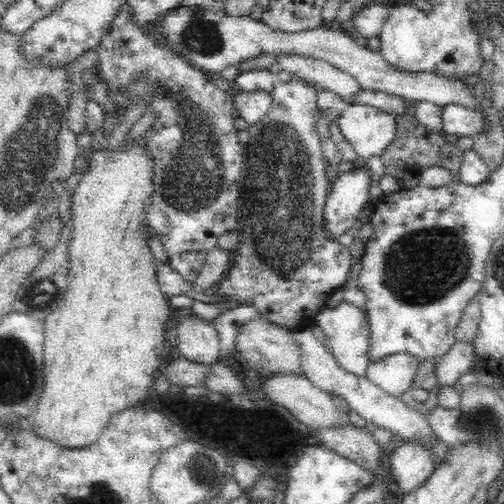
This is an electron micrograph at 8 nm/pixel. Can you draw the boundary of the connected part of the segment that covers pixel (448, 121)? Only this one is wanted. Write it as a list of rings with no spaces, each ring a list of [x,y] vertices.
[[[456,103],[442,107],[442,119],[444,120],[444,134],[454,136],[476,136],[483,133],[487,126],[486,118],[476,108],[471,109]]]

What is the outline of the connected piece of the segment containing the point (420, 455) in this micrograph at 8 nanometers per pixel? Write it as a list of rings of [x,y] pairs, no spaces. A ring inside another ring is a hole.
[[[404,442],[390,454],[389,476],[402,494],[420,488],[435,472],[430,453],[415,442]]]

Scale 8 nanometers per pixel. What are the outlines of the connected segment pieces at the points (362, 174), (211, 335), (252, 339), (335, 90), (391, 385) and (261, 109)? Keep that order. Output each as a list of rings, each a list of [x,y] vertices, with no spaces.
[[[366,167],[353,168],[339,176],[330,183],[330,189],[323,208],[323,233],[326,240],[336,240],[344,234],[348,234],[350,228],[354,228],[354,222],[358,219],[364,205],[369,204],[368,190],[370,189],[370,173]]]
[[[192,314],[182,320],[177,328],[176,348],[180,357],[208,366],[219,360],[220,338],[212,322]]]
[[[264,316],[250,318],[244,322],[236,334],[236,350],[242,354],[248,364],[260,374],[284,374],[292,372],[302,375],[300,363],[298,363],[298,347],[292,339],[292,330],[269,322]]]
[[[278,54],[276,62],[282,70],[287,70],[319,89],[331,92],[348,105],[356,104],[356,96],[363,91],[362,85],[354,76],[317,58]]]
[[[397,353],[380,360],[372,360],[365,371],[365,377],[382,391],[401,397],[410,386],[420,362],[410,354]]]
[[[240,91],[234,93],[236,117],[244,119],[245,123],[256,123],[270,110],[273,96],[268,91]]]

